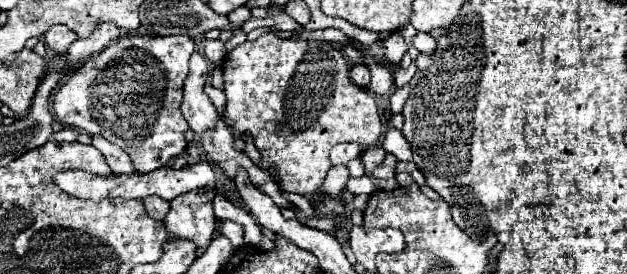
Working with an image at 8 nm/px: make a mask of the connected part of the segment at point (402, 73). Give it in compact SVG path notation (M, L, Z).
M412 63L408 68L399 68L394 73L394 83L397 87L409 83L417 70L416 64Z

